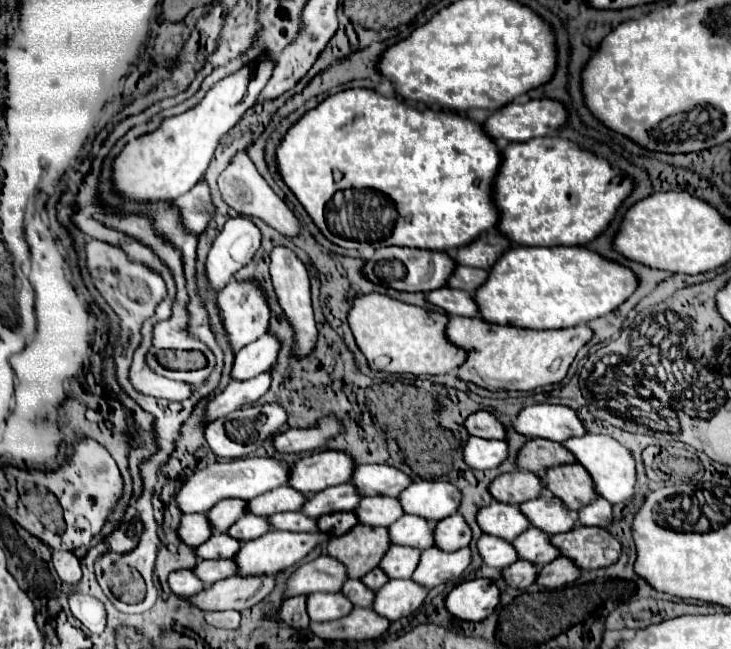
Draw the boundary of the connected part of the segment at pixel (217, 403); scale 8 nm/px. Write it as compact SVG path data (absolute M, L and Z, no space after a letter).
M271 369L259 373L257 377L245 379L245 381L237 381L237 379L231 381L227 385L227 389L221 395L213 397L213 401L205 407L205 421L211 423L211 421L235 411L237 407L255 403L261 395L265 395L269 385L271 385Z

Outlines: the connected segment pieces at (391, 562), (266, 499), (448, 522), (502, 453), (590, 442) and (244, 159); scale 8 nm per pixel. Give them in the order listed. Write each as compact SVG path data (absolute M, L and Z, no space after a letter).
M391 545L387 555L381 559L379 567L391 577L391 579L407 579L417 569L421 551L407 545Z
M279 487L275 491L267 491L247 503L247 511L263 517L271 517L279 511L299 511L309 495L295 491L293 487Z
M455 513L447 519L437 521L435 525L435 545L443 551L457 551L459 547L469 545L471 541L471 527L463 515Z
M469 437L463 449L465 463L475 469L495 469L509 457L509 443L499 439Z
M587 433L583 437L567 439L563 441L563 445L569 447L569 451L577 457L577 461L589 469L601 497L605 497L611 503L625 503L633 497L635 483L637 483L637 463L633 453L625 445L621 445L617 439L613 439L611 435Z
M239 153L231 165L219 175L219 191L223 195L223 201L233 207L237 213L241 215L251 215L251 217L259 217L263 219L267 225L271 225L273 229L277 229L281 235L293 239L301 235L301 225L295 219L295 215L289 211L289 207L283 203L283 199L279 199L273 189L265 183L265 179L257 173L253 161L249 159L247 153Z

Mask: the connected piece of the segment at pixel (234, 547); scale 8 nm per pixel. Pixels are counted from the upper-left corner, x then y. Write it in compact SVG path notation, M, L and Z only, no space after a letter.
M229 533L211 535L201 547L197 547L197 555L201 559L233 559L239 553L241 541L233 539Z

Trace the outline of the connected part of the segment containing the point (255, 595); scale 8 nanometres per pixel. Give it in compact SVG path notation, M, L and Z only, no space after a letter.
M235 575L231 579L217 581L207 587L207 591L189 599L203 611L245 611L263 601L275 587L275 577L271 575Z

